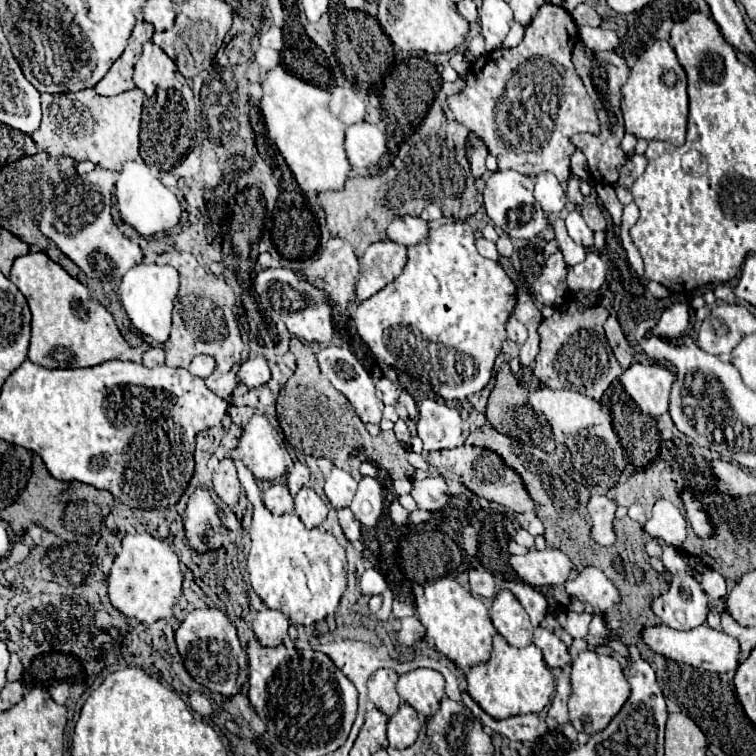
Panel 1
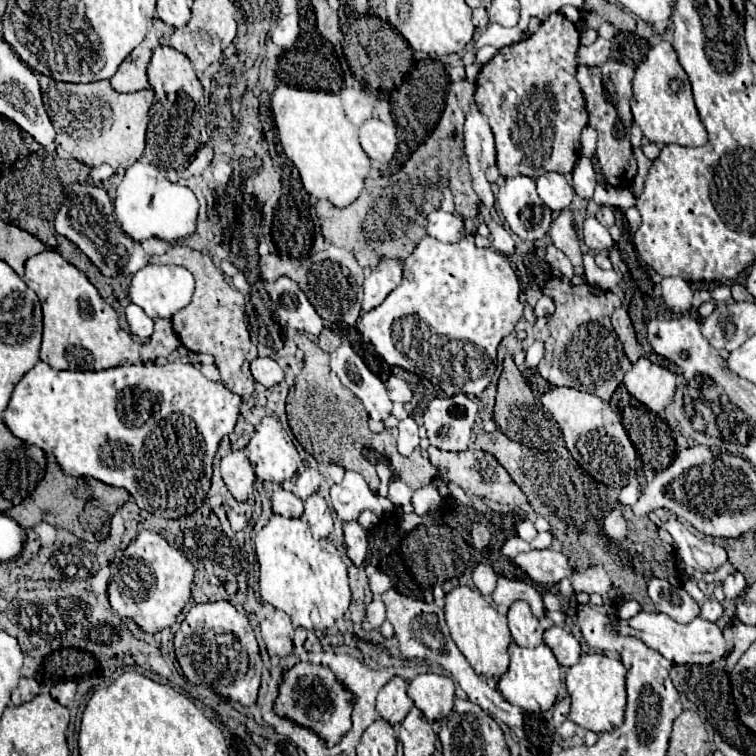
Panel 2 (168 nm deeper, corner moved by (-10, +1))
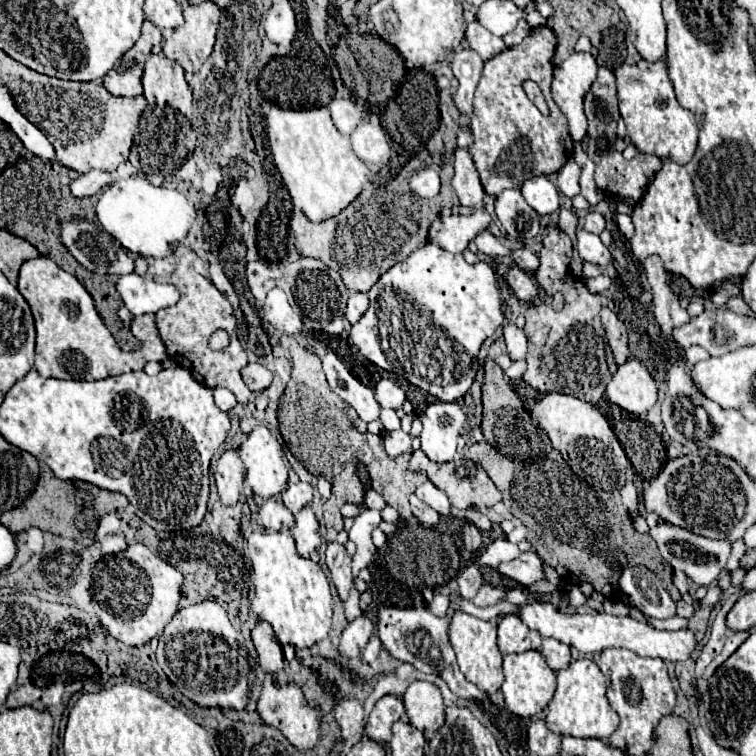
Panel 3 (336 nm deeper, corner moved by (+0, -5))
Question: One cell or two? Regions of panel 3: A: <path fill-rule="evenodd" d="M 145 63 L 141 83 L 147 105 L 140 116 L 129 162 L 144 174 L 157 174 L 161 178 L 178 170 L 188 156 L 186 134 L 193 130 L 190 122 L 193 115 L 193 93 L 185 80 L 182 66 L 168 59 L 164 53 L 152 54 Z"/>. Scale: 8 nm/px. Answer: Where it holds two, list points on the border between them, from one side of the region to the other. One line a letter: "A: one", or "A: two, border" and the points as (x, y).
A: one

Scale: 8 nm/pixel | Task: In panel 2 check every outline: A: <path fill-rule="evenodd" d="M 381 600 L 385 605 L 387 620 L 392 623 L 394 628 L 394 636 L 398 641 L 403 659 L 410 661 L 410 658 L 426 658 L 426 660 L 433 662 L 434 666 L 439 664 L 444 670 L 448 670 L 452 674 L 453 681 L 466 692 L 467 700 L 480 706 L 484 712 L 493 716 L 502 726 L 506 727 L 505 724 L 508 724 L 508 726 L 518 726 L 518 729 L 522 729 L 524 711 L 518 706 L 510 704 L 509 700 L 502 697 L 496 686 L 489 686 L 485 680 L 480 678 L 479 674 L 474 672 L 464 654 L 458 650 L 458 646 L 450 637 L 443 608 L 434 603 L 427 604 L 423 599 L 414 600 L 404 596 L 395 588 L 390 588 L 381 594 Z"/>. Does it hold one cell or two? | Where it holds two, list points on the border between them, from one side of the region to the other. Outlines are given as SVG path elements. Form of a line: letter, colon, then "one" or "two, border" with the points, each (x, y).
A: one

